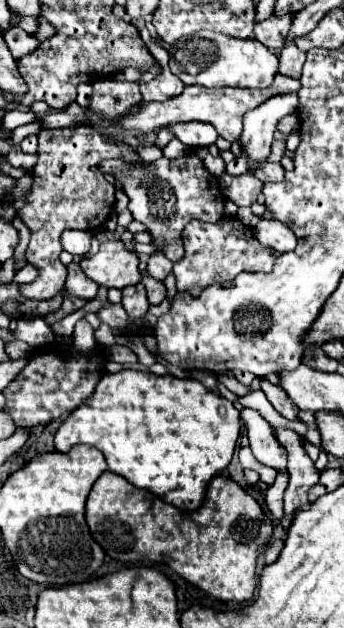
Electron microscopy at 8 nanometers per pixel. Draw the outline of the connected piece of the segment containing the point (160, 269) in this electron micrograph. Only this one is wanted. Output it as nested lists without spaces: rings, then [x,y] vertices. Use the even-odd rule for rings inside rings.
[[[153,253],[149,259],[149,265],[147,265],[147,271],[149,271],[149,277],[153,277],[157,281],[165,281],[165,277],[171,273],[171,267],[173,267],[173,263],[167,261],[161,253]]]

